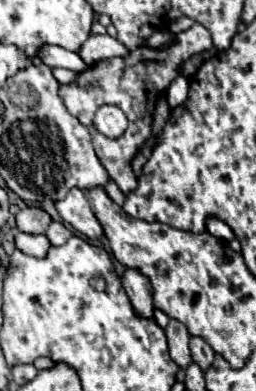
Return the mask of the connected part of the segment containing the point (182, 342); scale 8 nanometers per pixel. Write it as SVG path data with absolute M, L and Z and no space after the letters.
M170 320L168 328L166 328L166 336L168 336L168 350L170 350L170 358L186 370L186 366L190 366L192 356L190 356L190 348L188 348L188 340L190 334L186 330L186 326L178 320Z

